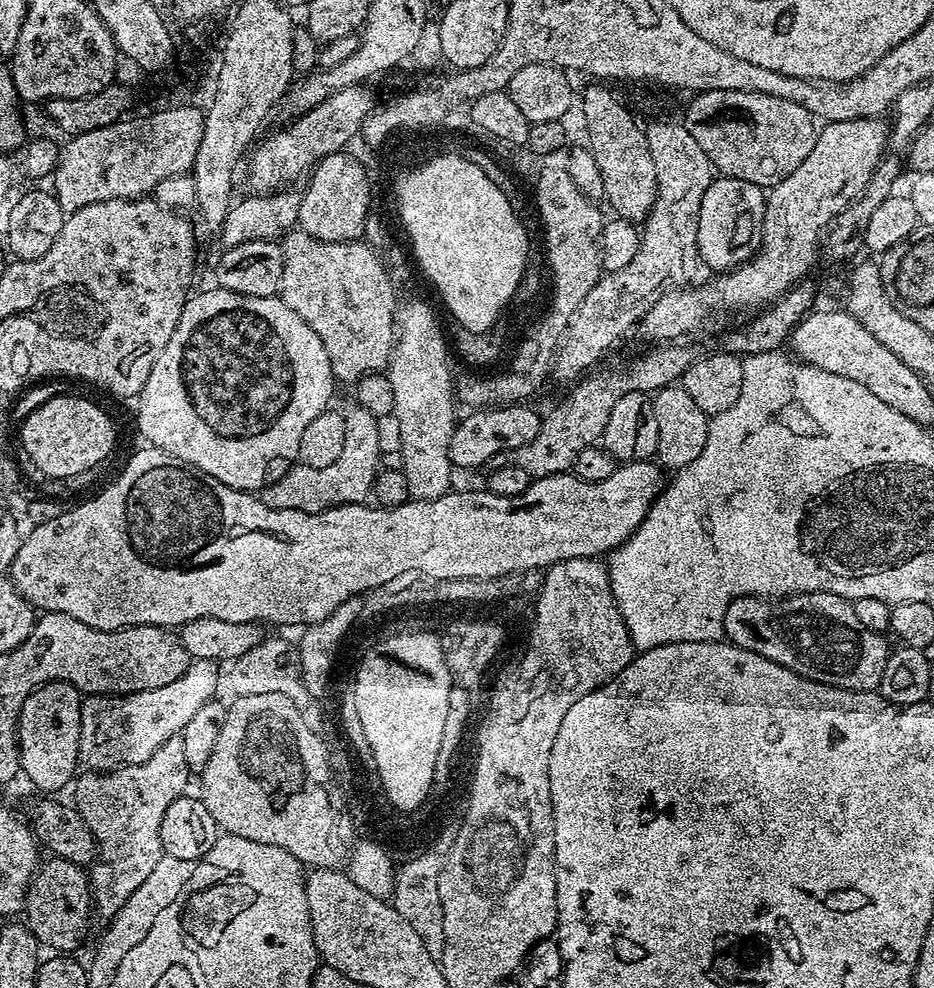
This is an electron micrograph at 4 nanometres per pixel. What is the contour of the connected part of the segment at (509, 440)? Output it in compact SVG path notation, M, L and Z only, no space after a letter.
M527 403L493 406L469 411L469 416L459 421L450 438L450 458L457 469L480 468L487 460L495 461L504 451L515 450L526 442L534 442L540 429L541 413L528 408Z

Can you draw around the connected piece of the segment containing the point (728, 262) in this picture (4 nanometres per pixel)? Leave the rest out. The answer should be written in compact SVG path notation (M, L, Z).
M723 175L713 179L706 194L702 194L702 206L698 210L698 254L703 267L705 264L719 274L745 264L760 251L765 199L765 189L758 185Z

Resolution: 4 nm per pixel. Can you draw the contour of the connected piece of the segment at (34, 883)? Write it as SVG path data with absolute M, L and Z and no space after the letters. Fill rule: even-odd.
M49 855L47 859L45 864L43 861L33 872L32 880L28 883L28 892L24 895L22 916L28 929L35 934L45 949L52 948L48 950L55 950L60 954L72 954L77 951L75 948L87 938L88 915L93 915L94 912L90 876L81 865L70 862L61 856Z

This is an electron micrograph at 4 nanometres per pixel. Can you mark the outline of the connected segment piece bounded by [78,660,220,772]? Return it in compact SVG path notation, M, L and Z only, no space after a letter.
M193 660L182 678L158 690L127 692L124 696L88 696L80 705L80 764L85 769L110 772L128 764L144 764L170 738L184 731L186 722L217 695L220 676L210 660Z

